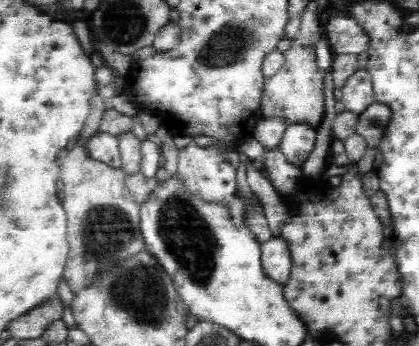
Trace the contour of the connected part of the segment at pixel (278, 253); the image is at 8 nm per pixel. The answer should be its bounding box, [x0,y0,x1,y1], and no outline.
[261,237,291,284]

